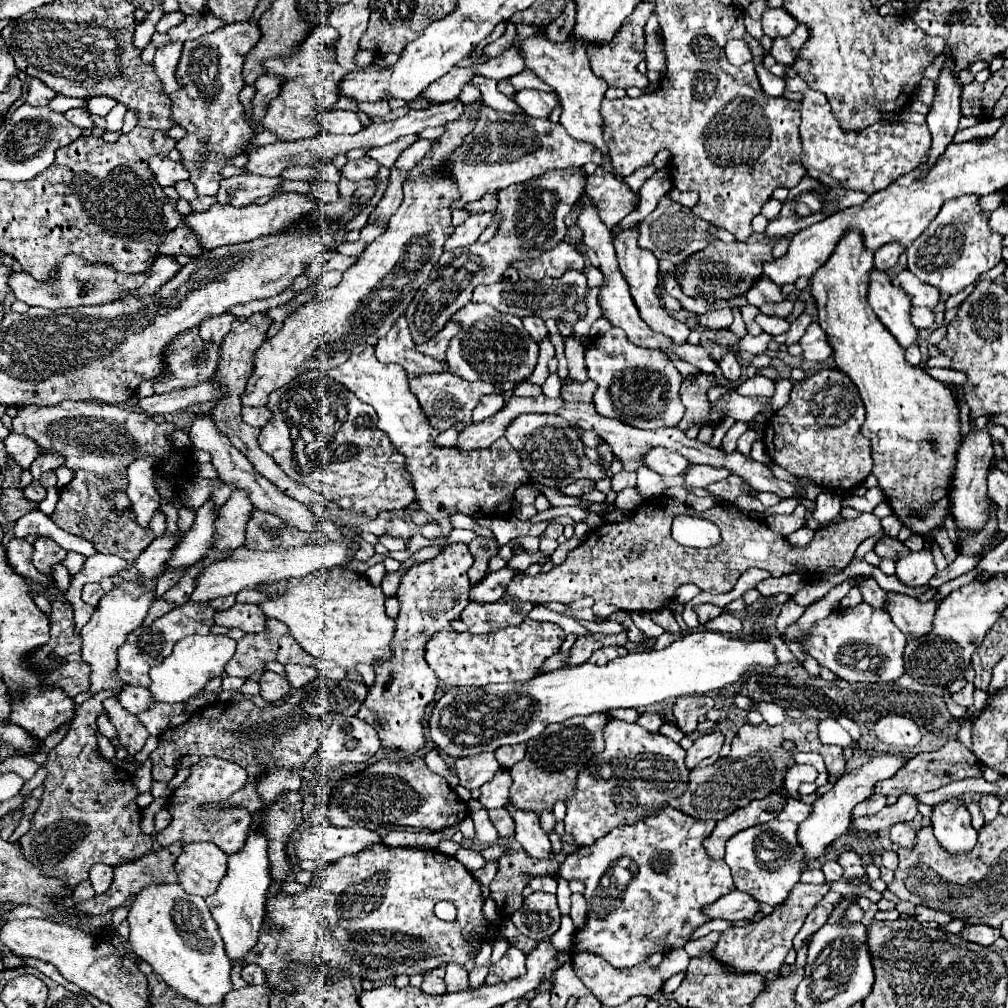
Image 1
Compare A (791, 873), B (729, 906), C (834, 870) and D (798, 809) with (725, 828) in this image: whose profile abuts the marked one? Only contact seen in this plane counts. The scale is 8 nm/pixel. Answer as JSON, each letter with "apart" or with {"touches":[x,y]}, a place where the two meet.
{"A":{"touches":[742,830]},"B":"apart","C":"apart","D":{"touches":[783,807]}}

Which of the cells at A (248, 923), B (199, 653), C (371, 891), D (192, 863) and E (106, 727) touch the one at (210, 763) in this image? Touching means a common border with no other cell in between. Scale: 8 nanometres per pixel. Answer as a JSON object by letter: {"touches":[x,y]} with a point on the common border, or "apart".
{"A":{"touches":[245,839]},"B":"apart","C":"apart","D":{"touches":[210,843]},"E":"apart"}

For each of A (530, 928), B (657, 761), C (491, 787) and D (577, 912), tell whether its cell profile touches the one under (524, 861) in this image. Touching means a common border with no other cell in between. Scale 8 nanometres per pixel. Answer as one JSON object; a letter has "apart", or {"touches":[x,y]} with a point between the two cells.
{"A":{"touches":[518,908]},"B":{"touches":[572,837]},"C":"apart","D":"apart"}

